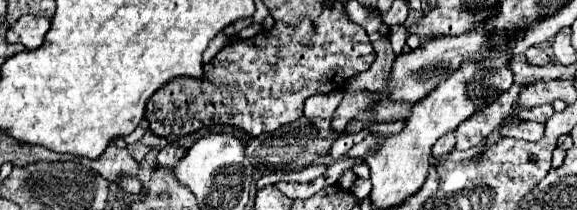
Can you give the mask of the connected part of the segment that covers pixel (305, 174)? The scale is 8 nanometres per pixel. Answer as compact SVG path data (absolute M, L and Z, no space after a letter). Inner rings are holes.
M312 165L302 169L301 171L276 171L263 175L256 183L256 189L259 190L266 185L276 184L279 181L286 182L307 182L311 181L325 173L326 165Z

